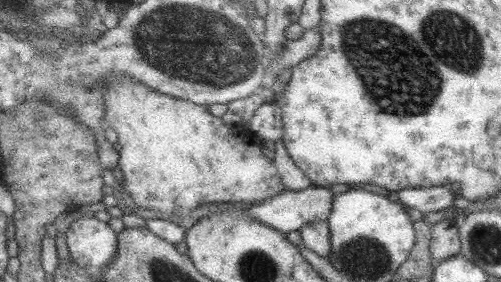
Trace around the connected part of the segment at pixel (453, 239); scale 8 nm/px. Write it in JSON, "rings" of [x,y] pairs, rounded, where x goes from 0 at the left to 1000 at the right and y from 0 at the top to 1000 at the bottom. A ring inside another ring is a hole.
{"rings":[[[894,777],[860,801],[856,904],[858,943],[870,943],[880,922],[906,908],[918,887],[914,801]]]}

